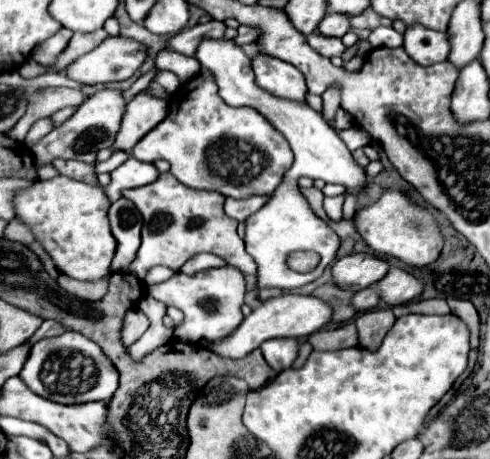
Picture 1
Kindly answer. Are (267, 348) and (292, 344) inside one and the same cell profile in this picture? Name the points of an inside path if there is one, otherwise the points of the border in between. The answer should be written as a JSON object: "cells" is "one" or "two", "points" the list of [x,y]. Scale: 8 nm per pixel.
{"cells":"one","points":[[279,352]]}

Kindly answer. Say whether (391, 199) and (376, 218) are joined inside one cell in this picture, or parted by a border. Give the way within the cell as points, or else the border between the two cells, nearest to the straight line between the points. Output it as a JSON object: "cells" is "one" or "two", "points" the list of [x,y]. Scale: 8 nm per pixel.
{"cells":"one","points":[[384,209]]}

